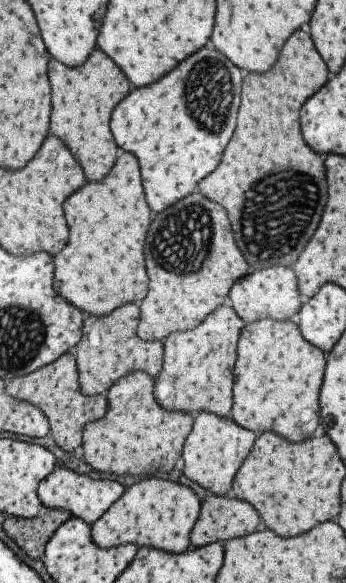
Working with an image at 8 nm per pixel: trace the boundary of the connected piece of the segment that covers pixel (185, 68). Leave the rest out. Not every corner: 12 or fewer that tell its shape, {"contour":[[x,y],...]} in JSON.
{"contour":[[202,48],[109,118],[146,204],[220,162],[242,72]]}

